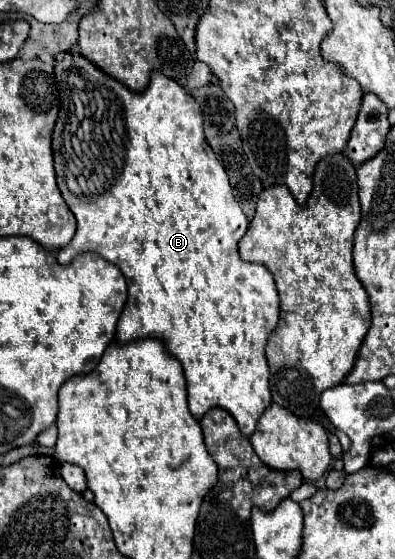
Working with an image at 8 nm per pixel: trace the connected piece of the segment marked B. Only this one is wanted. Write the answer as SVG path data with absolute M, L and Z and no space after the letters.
M65 53L61 59L57 59L55 77L59 83L59 93L61 93L61 111L59 111L55 131L53 131L53 157L55 157L57 185L59 185L59 191L65 199L65 203L69 205L69 209L73 211L73 215L77 219L77 233L65 249L57 251L57 261L61 265L69 265L81 253L97 253L105 261L111 261L113 265L117 265L127 279L129 299L127 299L127 305L125 305L121 319L117 323L115 341L119 345L125 345L125 343L145 339L145 337L161 339L165 343L167 351L171 353L171 357L175 357L183 365L183 373L187 379L187 391L189 391L191 415L201 419L209 409L221 407L235 417L241 433L245 437L251 437L257 427L259 417L273 403L271 391L269 391L269 367L267 367L267 359L265 359L265 345L279 323L279 315L281 315L279 313L281 311L279 309L279 293L277 293L273 275L269 273L269 269L265 269L265 265L245 263L237 253L237 243L245 235L249 221L231 193L231 183L227 179L225 167L219 163L213 149L207 145L207 141L203 137L203 115L201 115L199 103L191 95L187 95L187 91L179 83L165 77L161 71L153 71L151 83L145 91L131 93L127 87L123 87L119 81L105 75L101 69L97 69L91 61L87 61L79 53L77 55Z

